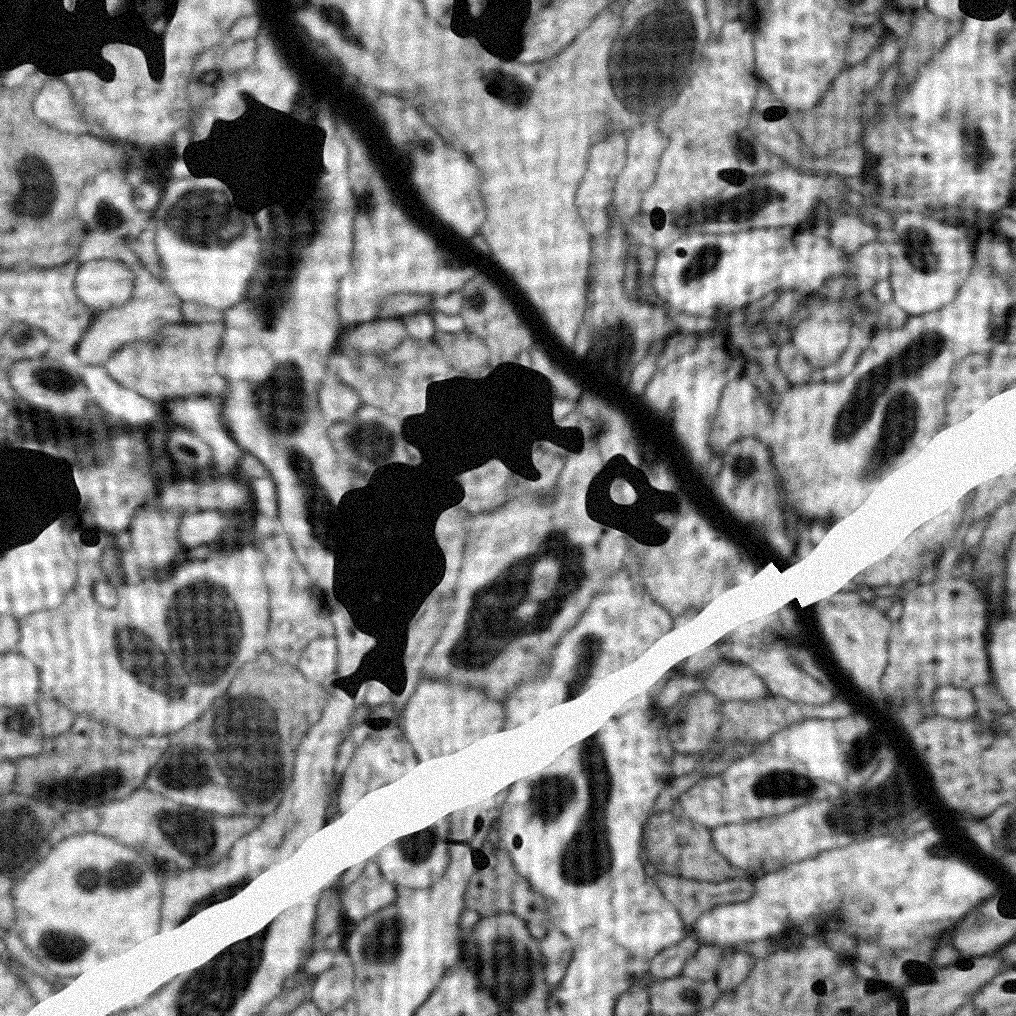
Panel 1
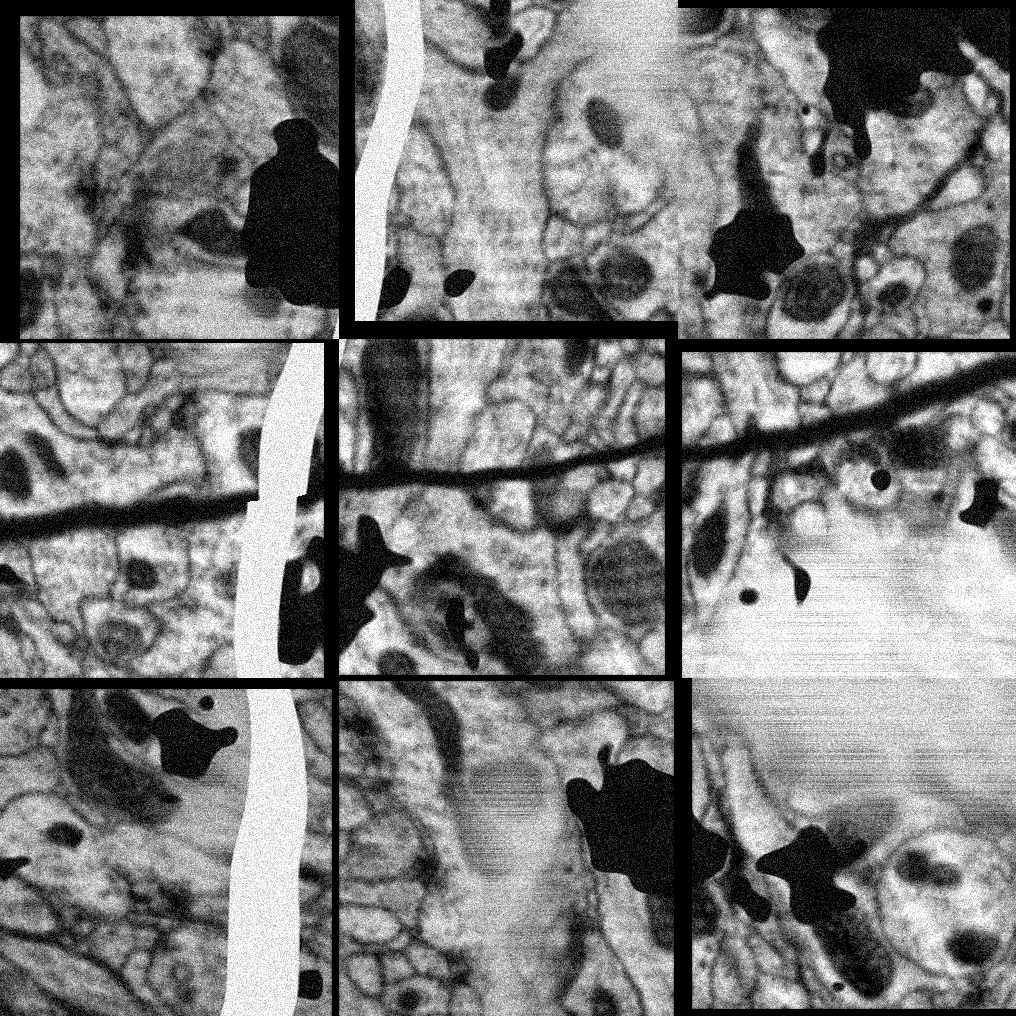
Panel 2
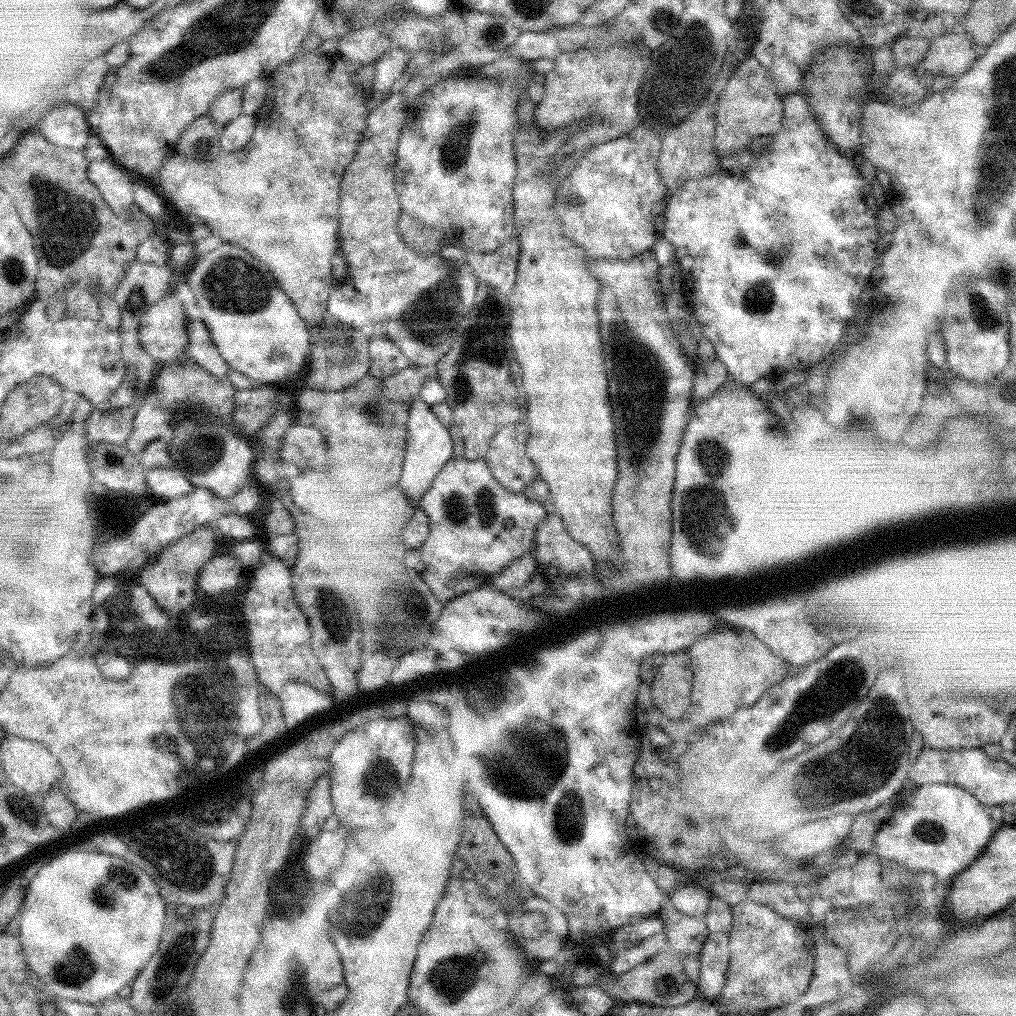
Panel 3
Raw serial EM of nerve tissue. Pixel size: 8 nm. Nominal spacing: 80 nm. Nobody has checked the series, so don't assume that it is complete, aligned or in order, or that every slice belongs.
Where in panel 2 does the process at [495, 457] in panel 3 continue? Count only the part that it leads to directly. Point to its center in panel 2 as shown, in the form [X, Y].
[500, 433]

